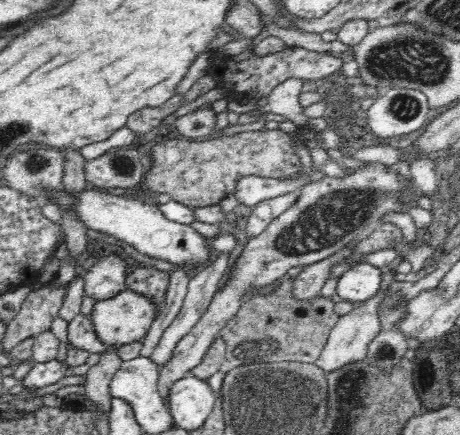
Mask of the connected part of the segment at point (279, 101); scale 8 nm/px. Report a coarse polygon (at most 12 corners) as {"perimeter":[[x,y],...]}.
{"perimeter":[[304,79],[279,83],[260,112],[282,115],[298,127],[306,126],[299,94]]}

